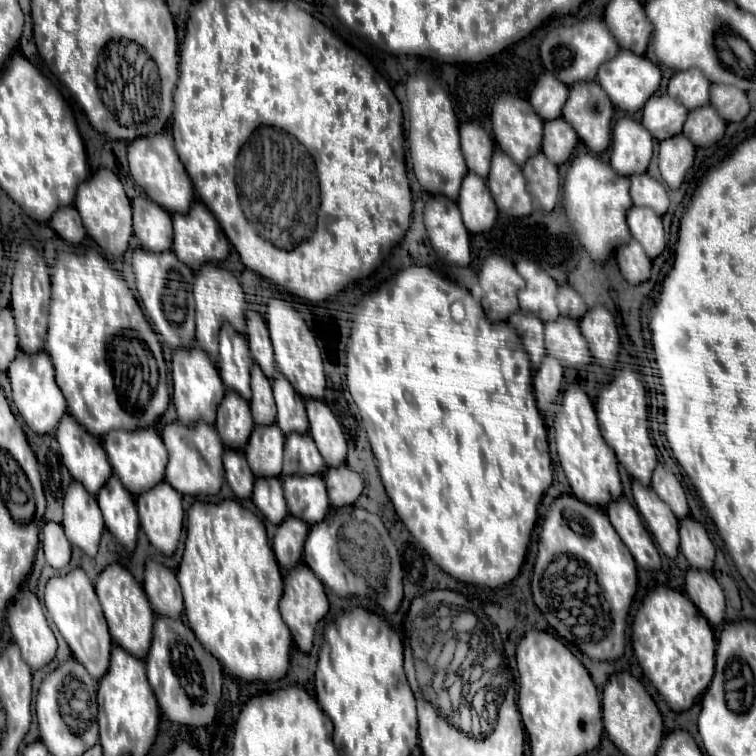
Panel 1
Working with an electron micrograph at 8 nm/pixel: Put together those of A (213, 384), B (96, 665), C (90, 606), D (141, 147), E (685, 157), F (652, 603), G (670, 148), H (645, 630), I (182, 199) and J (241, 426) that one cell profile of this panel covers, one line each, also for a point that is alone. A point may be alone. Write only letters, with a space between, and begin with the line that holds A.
A
B C
D I
E G
F H
J

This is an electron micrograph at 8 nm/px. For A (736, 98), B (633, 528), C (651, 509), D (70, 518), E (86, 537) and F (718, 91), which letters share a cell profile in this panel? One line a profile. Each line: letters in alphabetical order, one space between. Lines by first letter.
A F
B
C
D E

